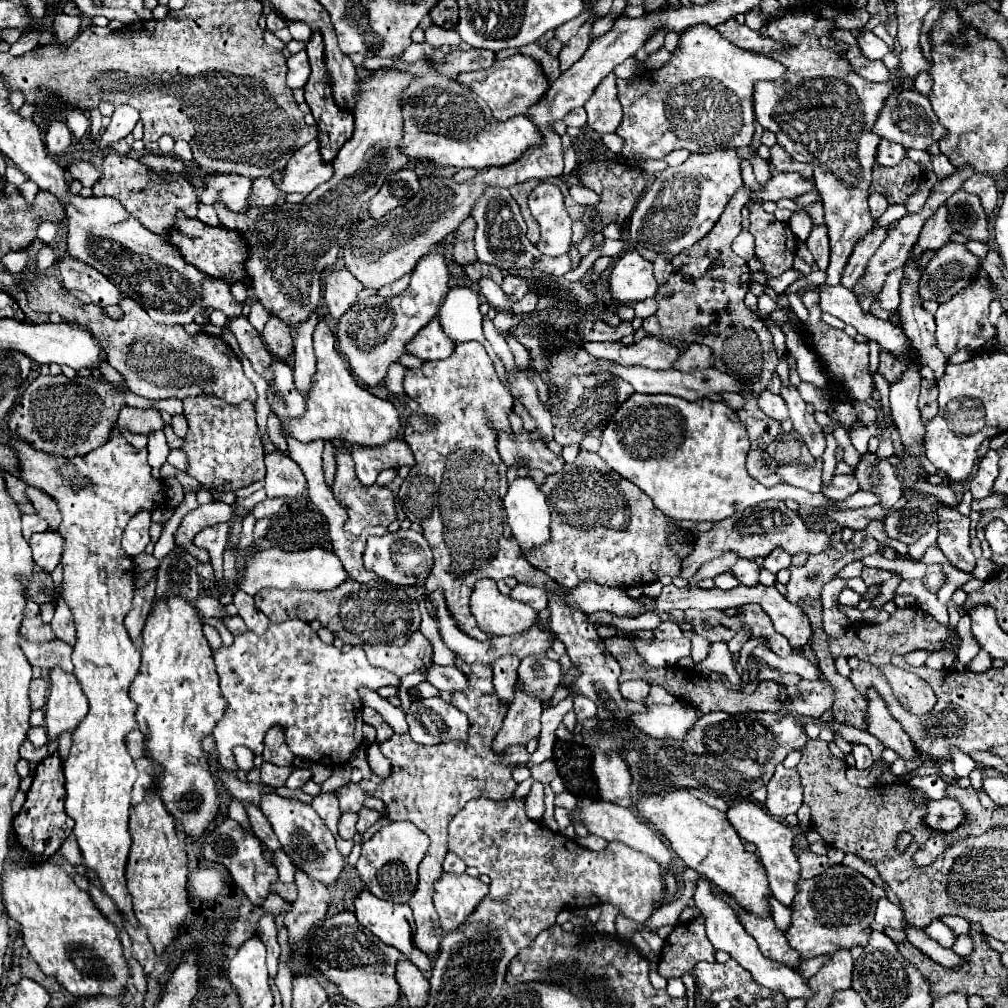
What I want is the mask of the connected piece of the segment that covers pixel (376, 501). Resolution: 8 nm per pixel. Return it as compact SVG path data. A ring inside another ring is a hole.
M343 447L335 453L337 459L337 473L335 473L335 483L333 483L333 495L337 497L337 501L345 507L345 511L349 513L349 521L345 523L345 529L353 535L361 533L361 529L365 525L391 525L397 519L395 513L395 501L393 501L393 491L385 485L361 485L361 481L357 481L357 473L355 473L355 461L351 457L351 449Z

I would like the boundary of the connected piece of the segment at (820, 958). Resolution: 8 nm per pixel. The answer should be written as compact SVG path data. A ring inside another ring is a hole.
M817 955L815 959L805 959L805 961L803 961L803 967L801 967L803 977L805 977L805 979L813 977L813 975L825 965L825 961L829 961L829 959L831 959L831 955Z

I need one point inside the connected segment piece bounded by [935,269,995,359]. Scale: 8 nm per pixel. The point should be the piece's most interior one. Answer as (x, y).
(963, 320)

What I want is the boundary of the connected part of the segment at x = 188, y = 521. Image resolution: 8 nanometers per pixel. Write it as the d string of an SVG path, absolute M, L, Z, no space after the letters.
M213 501L213 503L207 503L207 505L199 505L197 509L189 511L177 533L175 533L175 543L179 543L181 547L185 547L187 551L191 551L203 565L209 563L209 553L201 547L195 547L193 545L193 537L209 527L209 525L215 525L215 523L223 523L223 521L231 521L233 519L233 507L231 505L225 505L221 501Z

